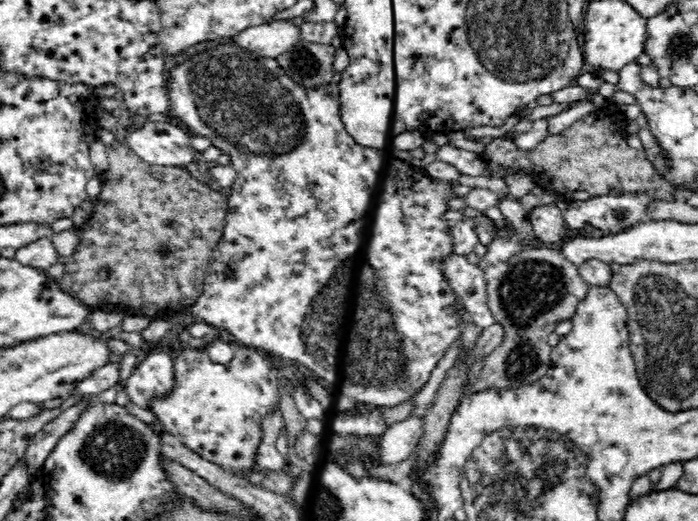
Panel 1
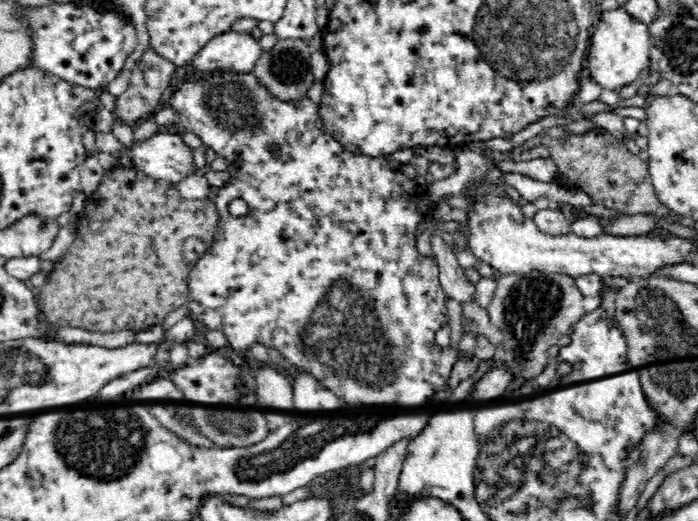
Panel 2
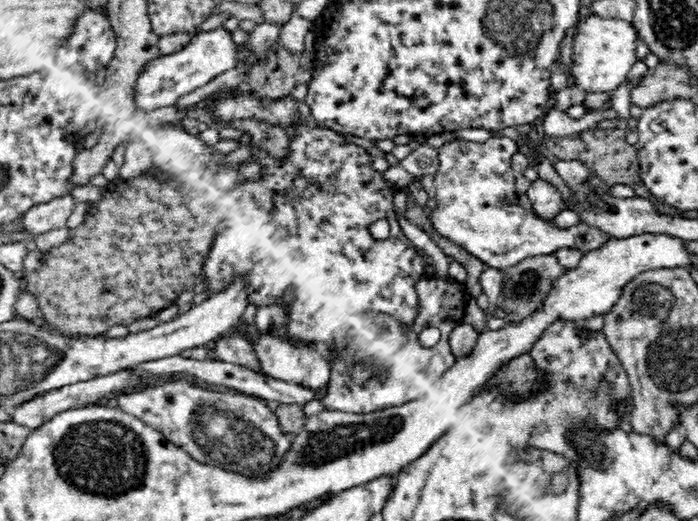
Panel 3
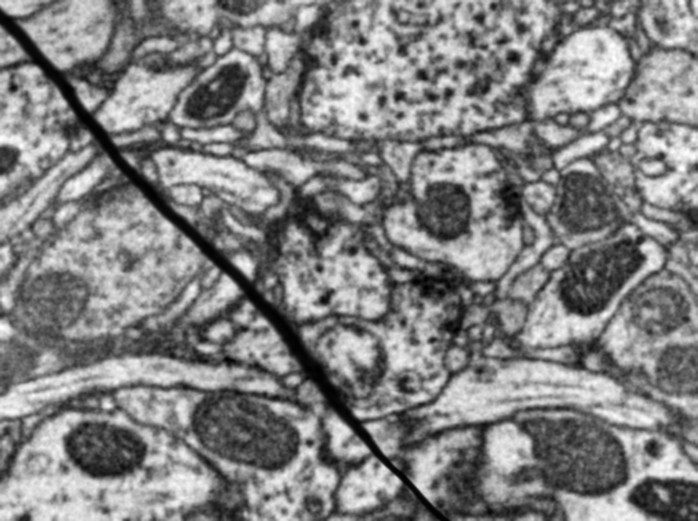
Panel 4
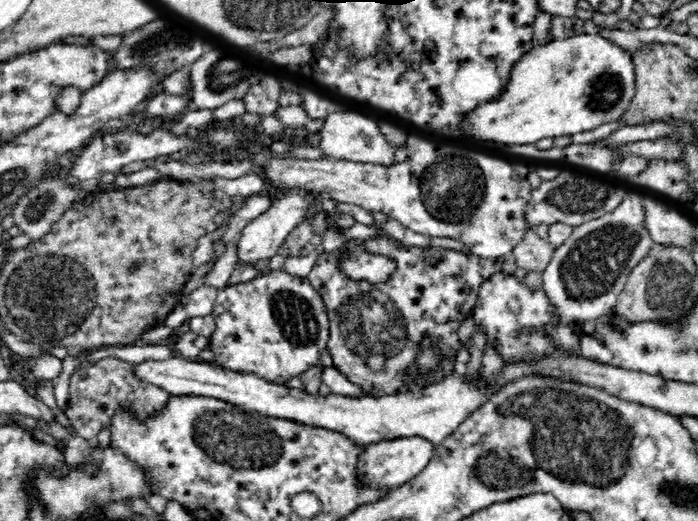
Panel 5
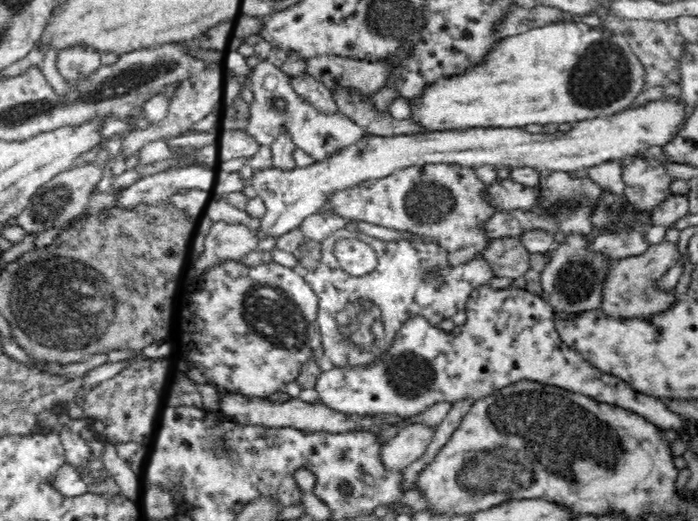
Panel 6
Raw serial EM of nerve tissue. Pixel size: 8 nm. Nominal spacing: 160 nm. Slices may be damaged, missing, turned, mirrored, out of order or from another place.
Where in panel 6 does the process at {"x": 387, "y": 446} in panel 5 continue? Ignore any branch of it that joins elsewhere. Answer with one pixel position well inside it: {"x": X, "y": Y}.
{"x": 410, "y": 446}

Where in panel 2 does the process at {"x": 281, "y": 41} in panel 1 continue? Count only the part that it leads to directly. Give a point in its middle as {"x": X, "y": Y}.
{"x": 238, "y": 51}

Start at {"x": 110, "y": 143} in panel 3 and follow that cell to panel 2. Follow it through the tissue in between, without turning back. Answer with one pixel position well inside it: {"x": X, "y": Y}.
{"x": 151, "y": 76}

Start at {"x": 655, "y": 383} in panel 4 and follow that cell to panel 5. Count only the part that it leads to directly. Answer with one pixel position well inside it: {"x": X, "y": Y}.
{"x": 666, "y": 287}

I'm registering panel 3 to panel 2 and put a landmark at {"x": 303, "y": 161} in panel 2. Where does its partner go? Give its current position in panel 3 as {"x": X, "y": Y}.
{"x": 298, "y": 150}

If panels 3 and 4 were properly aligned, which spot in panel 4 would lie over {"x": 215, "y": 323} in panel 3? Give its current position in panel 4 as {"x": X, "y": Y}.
{"x": 222, "y": 311}

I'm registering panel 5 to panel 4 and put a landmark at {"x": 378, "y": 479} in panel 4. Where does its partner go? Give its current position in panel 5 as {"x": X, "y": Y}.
{"x": 373, "y": 480}

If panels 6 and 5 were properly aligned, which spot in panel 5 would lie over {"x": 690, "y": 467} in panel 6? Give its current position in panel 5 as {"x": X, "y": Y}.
{"x": 696, "y": 458}

